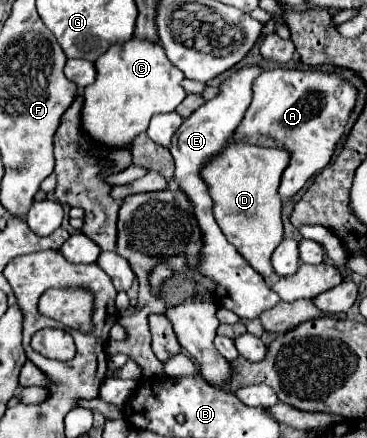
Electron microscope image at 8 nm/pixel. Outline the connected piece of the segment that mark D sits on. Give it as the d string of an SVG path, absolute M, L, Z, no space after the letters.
M230 140L226 150L212 158L202 170L202 178L206 180L214 200L214 218L220 230L224 232L226 240L242 254L242 258L252 264L260 276L264 276L266 282L270 282L274 276L274 268L270 264L272 252L284 236L278 186L286 166L288 152L284 150L248 146L244 142Z

